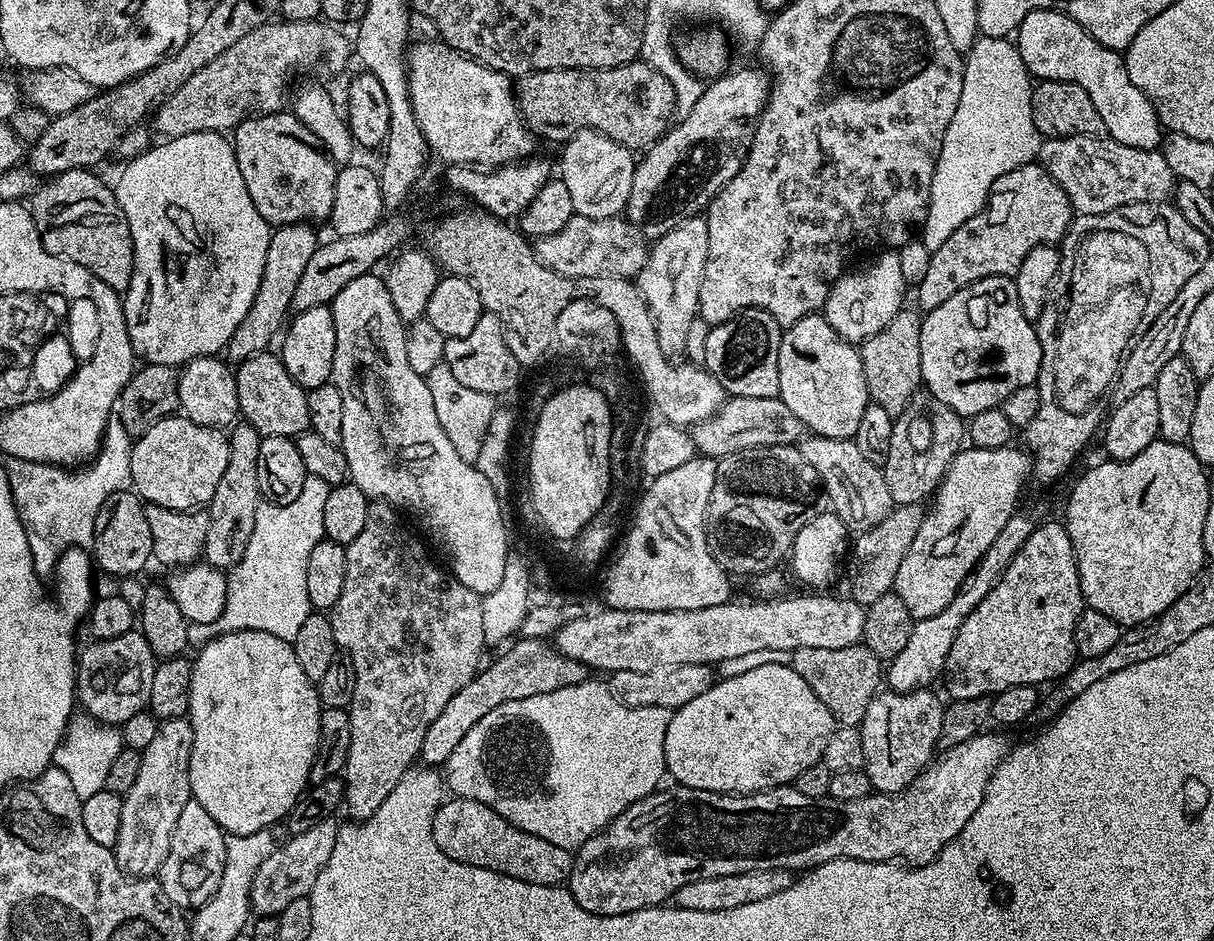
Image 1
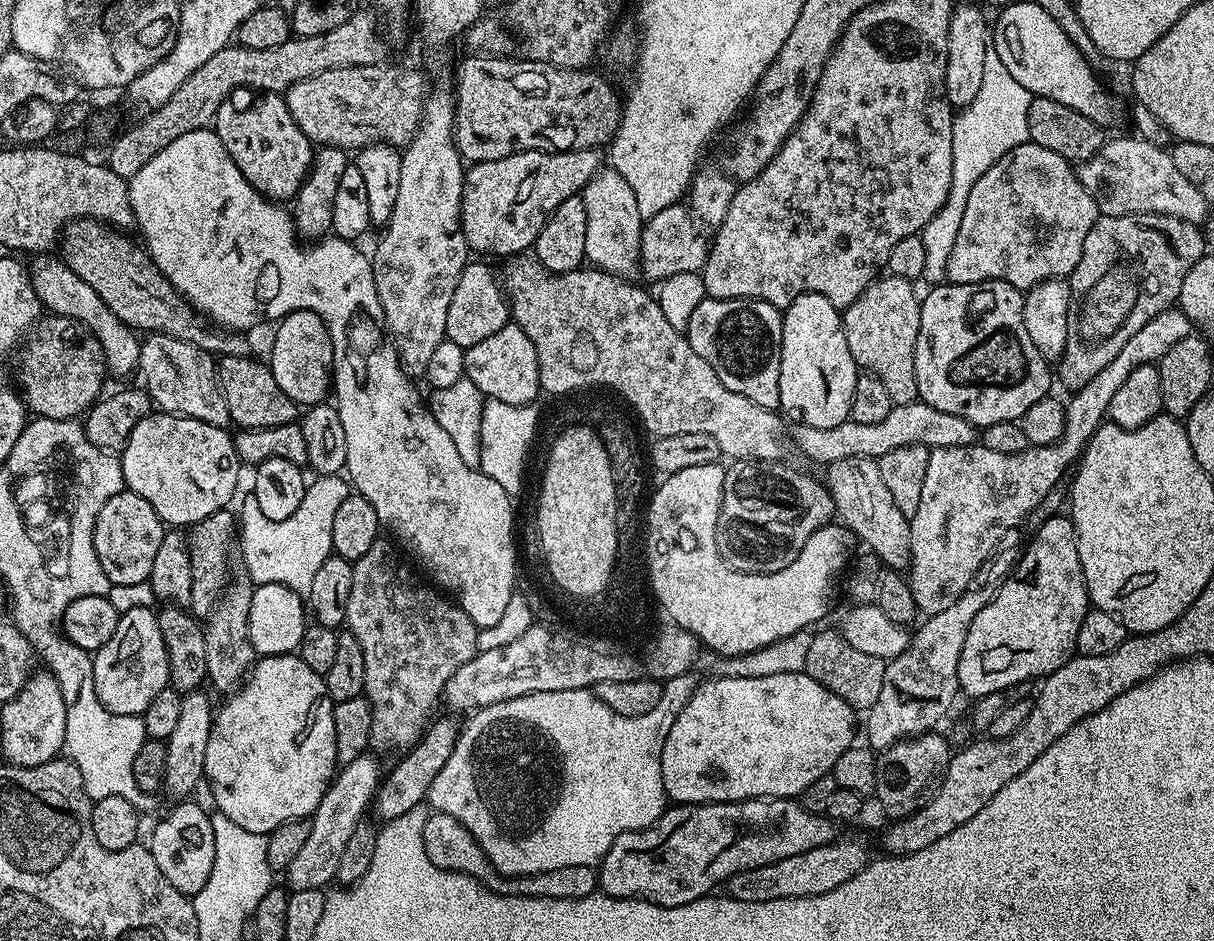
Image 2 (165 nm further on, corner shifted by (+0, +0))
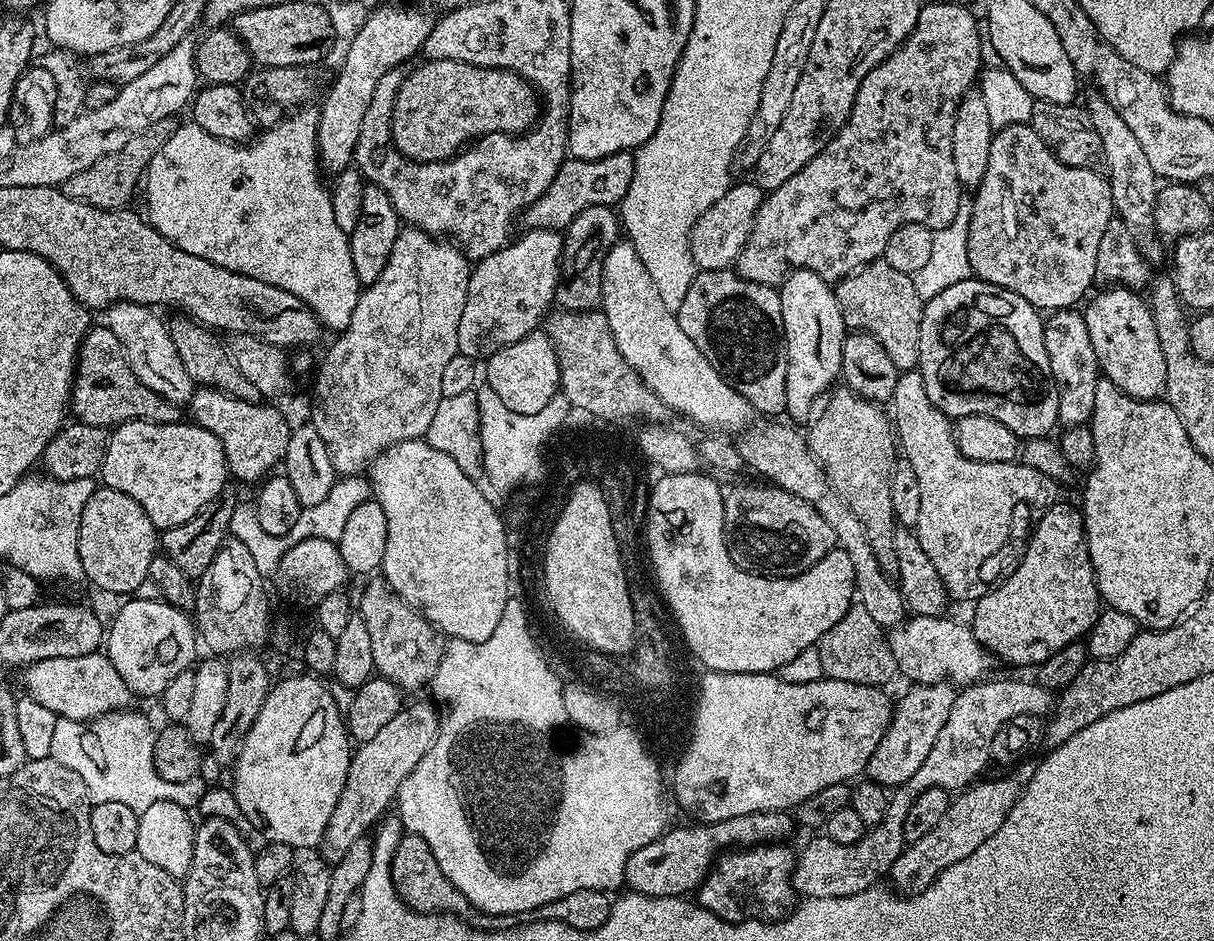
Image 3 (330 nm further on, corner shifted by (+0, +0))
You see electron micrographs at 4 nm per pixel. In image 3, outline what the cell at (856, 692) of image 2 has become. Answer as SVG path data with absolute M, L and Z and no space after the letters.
M858 602L853 603L852 607L846 610L846 614L842 614L842 618L834 622L834 626L830 626L830 630L826 630L818 647L822 654L822 670L829 680L858 682L862 686L879 688L888 686L892 679L897 679L898 669L894 662L894 654L890 654L885 629L881 628L878 622L874 622L874 618L870 618L870 613Z

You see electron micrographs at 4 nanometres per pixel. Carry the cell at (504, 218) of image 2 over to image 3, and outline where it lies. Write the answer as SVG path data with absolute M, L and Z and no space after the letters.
M632 152L610 154L601 160L565 159L564 164L554 174L554 182L530 207L524 209L522 221L524 228L551 228L563 230L582 210L590 206L606 206L612 208L619 205L620 199L630 190L630 182L634 182L634 155Z

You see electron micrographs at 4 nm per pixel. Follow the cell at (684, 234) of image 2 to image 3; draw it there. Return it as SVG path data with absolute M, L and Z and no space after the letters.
M736 182L726 190L722 198L718 198L718 202L714 202L714 206L710 206L710 210L706 210L706 214L698 218L692 228L692 257L697 269L709 272L719 268L731 269L735 265L750 238L754 218L764 197L765 193L754 182Z

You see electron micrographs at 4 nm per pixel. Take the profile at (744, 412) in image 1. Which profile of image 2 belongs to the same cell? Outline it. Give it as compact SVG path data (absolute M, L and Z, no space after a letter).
M917 402L915 404L897 404L882 418L882 422L854 422L852 419L843 420L838 426L806 426L805 424L796 424L791 429L790 440L804 456L809 456L816 464L827 466L834 462L842 462L842 458L870 458L879 461L882 454L890 454L890 450L898 450L898 446L910 446L911 444L921 444L929 450L934 448L957 448L977 443L977 429L966 418L958 418L958 414L946 414L946 410L934 410L934 406Z

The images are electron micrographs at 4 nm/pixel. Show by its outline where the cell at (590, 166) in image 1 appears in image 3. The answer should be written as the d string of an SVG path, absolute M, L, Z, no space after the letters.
M618 242L606 254L602 266L600 304L606 322L610 322L618 352L640 375L645 386L662 401L665 409L672 411L673 408L674 411L681 412L686 419L708 428L704 430L712 434L739 434L753 423L754 409L751 402L735 392L721 378L718 370L710 366L706 354L702 354L702 350L698 350L698 346L690 342L690 337L686 335L686 330L682 330L676 313L666 310L654 281L650 279L650 274L646 274L646 266L642 266L642 258L638 258L638 250L634 250L631 242Z

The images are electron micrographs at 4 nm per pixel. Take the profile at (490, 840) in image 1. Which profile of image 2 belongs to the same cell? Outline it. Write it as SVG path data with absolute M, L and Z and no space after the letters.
M433 811L429 815L426 826L422 830L422 842L426 846L426 858L430 858L430 862L434 862L434 866L438 866L442 870L461 872L467 876L472 876L480 881L485 888L489 888L491 892L502 892L506 896L537 896L538 898L570 898L573 900L574 898L591 896L598 888L598 872L593 866L566 866L562 870L550 870L546 874L538 874L537 876L517 876L515 878L502 876L486 858L482 846L478 846L472 832L466 830L466 826L462 822L458 822L458 818L450 818L450 814L445 812Z

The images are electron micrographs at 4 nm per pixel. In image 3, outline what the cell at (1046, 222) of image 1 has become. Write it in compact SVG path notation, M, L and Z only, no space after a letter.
M1031 123L1015 124L993 135L986 174L971 201L968 254L975 279L1010 290L1038 310L1076 308L1079 300L1093 291L1092 283L1098 280L1098 246L1114 218L1107 175L1095 168L1075 168L1058 162L1046 142L1034 134Z

